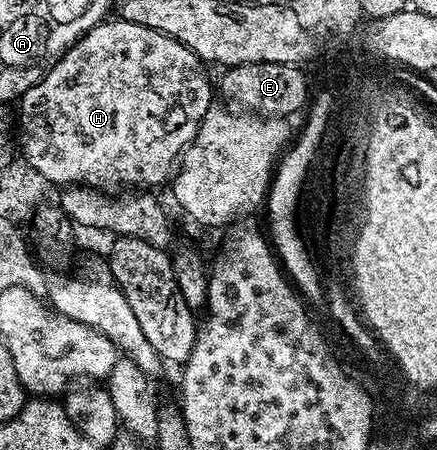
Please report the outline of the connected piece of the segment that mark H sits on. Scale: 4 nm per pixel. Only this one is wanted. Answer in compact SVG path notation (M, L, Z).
M106 19L97 25L90 33L84 33L63 56L56 58L48 71L35 87L31 87L20 97L19 106L19 149L31 167L45 175L57 187L103 185L137 185L133 187L155 187L170 180L175 166L184 150L191 144L200 121L214 100L209 90L209 77L205 74L206 66L201 58L196 57L183 43L171 39L165 33L155 31L151 27L143 27L139 23L131 23L120 19Z

